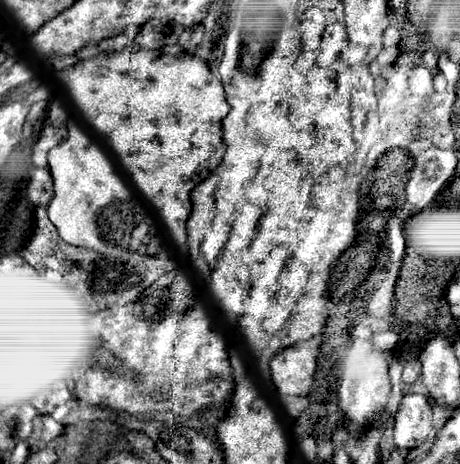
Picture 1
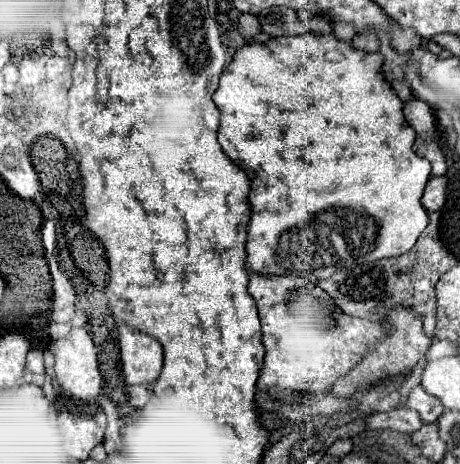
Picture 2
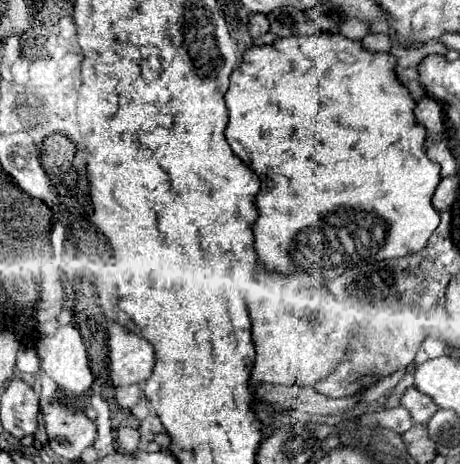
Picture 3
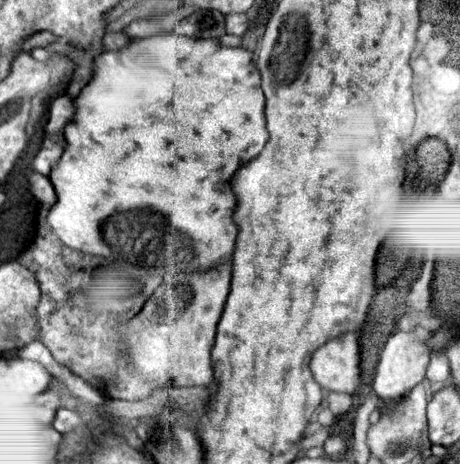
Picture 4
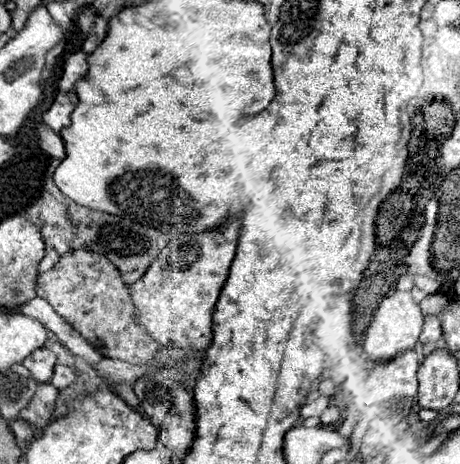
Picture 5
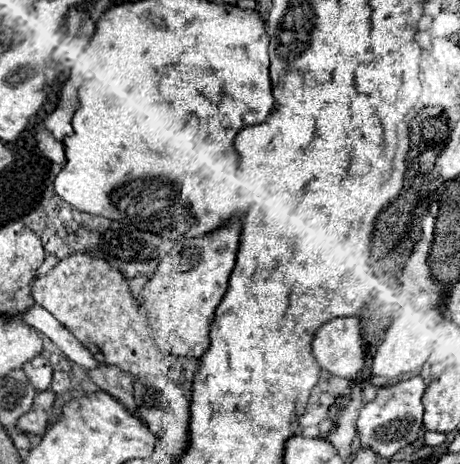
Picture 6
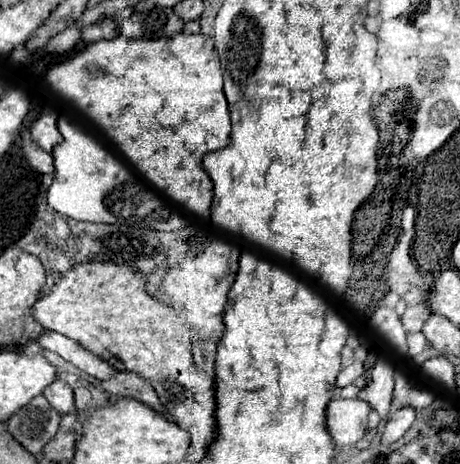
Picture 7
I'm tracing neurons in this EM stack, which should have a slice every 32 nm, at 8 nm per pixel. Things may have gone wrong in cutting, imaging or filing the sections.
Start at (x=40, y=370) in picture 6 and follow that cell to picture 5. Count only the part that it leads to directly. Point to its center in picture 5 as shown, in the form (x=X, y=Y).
(x=41, y=365)

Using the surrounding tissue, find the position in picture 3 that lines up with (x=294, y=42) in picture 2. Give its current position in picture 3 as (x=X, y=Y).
(x=304, y=43)

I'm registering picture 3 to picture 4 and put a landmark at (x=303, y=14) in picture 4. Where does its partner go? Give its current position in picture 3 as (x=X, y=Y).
(x=190, y=10)

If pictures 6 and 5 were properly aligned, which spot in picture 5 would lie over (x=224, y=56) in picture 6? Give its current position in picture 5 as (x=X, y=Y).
(x=223, y=46)

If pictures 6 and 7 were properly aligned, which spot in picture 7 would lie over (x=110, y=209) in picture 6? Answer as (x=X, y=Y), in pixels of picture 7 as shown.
(x=105, y=215)

